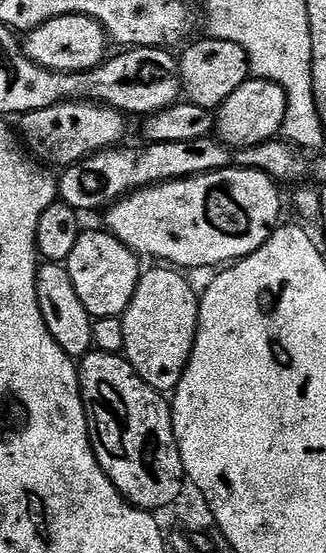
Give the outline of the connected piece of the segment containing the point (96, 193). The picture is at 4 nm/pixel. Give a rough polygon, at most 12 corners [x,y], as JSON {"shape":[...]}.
{"shape":[[213,136],[104,149],[67,166],[79,213],[135,189],[229,168]]}

